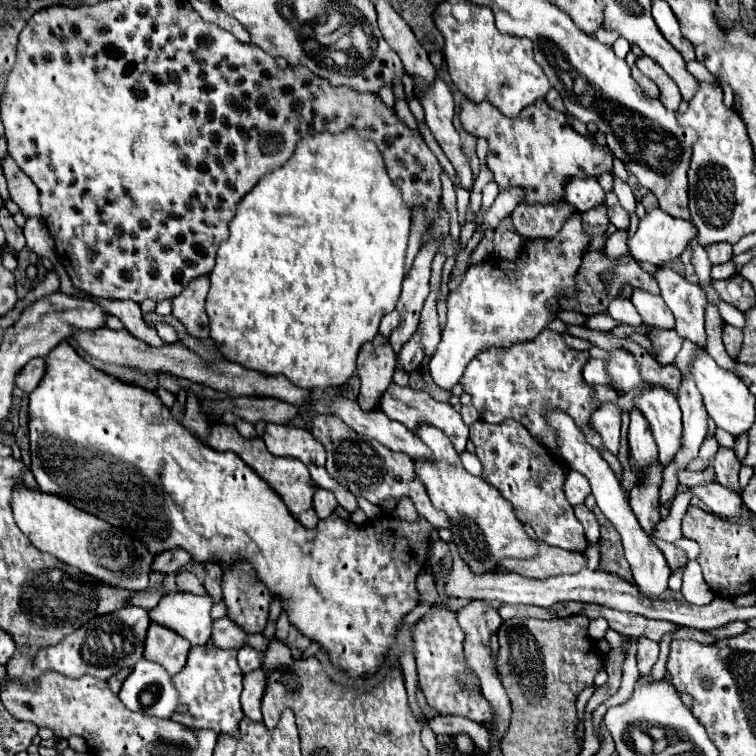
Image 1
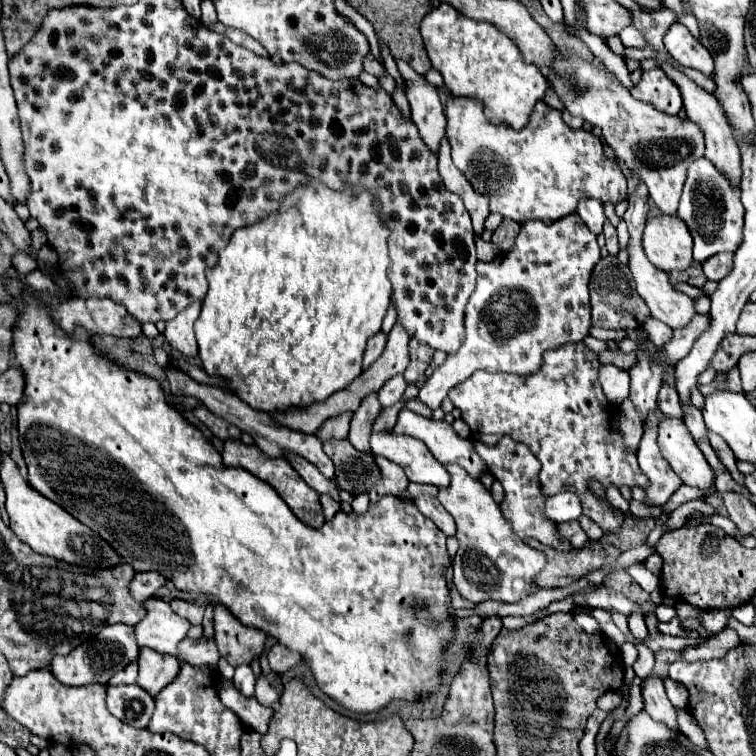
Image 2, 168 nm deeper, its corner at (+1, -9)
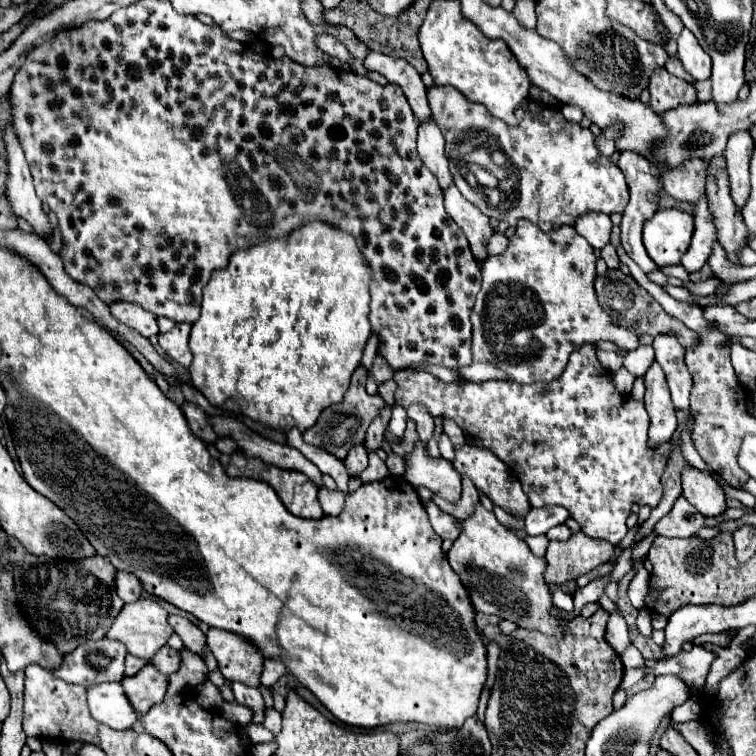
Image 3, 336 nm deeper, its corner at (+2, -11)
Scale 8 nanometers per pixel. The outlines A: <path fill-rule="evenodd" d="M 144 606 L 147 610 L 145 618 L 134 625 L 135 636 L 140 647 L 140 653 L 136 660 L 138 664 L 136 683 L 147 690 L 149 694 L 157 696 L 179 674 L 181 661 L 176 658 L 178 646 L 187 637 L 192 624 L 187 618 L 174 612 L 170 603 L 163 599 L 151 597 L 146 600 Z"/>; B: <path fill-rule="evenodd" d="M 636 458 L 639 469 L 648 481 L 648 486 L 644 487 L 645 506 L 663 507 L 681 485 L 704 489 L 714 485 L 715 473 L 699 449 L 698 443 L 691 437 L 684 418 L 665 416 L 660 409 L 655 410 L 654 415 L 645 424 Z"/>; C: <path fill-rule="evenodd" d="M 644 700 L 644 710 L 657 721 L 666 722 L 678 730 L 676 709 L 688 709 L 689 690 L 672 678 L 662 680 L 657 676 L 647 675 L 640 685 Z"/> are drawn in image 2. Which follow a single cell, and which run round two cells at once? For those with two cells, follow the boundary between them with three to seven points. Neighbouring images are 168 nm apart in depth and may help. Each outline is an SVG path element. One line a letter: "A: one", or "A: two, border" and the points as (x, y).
A: two, border (140, 648), (144, 646), (151, 647), (162, 653), (175, 656)
B: two, border (663, 414), (657, 424), (656, 443), (663, 459), (678, 475), (683, 484)
C: two, border (663, 680), (662, 685), (666, 696), (676, 708)

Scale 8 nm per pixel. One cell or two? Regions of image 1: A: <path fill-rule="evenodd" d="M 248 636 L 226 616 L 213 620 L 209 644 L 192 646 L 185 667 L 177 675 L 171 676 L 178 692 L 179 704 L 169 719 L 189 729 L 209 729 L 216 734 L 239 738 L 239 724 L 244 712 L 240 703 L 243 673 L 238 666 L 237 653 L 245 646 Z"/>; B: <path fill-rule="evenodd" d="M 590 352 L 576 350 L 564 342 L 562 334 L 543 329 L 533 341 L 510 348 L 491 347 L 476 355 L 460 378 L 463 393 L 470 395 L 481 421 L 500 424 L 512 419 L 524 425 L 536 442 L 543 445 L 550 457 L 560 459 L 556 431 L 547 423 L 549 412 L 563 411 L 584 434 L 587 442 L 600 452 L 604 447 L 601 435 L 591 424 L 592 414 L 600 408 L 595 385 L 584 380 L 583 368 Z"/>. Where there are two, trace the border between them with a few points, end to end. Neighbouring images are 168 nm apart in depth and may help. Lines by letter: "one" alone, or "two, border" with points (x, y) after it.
A: two, border (209, 642), (219, 648), (233, 647), (237, 650)
B: one

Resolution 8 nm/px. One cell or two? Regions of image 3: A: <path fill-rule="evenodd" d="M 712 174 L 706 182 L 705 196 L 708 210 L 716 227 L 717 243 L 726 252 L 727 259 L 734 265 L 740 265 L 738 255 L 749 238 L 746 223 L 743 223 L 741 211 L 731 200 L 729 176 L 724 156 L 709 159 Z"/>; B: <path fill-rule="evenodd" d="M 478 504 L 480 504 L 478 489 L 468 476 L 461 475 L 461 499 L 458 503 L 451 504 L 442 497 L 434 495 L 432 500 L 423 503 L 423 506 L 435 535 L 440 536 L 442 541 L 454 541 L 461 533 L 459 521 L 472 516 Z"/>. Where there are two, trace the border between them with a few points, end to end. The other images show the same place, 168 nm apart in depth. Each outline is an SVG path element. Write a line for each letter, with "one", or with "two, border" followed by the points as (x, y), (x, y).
A: one
B: two, border (431, 501), (444, 511), (450, 513), (458, 521)

